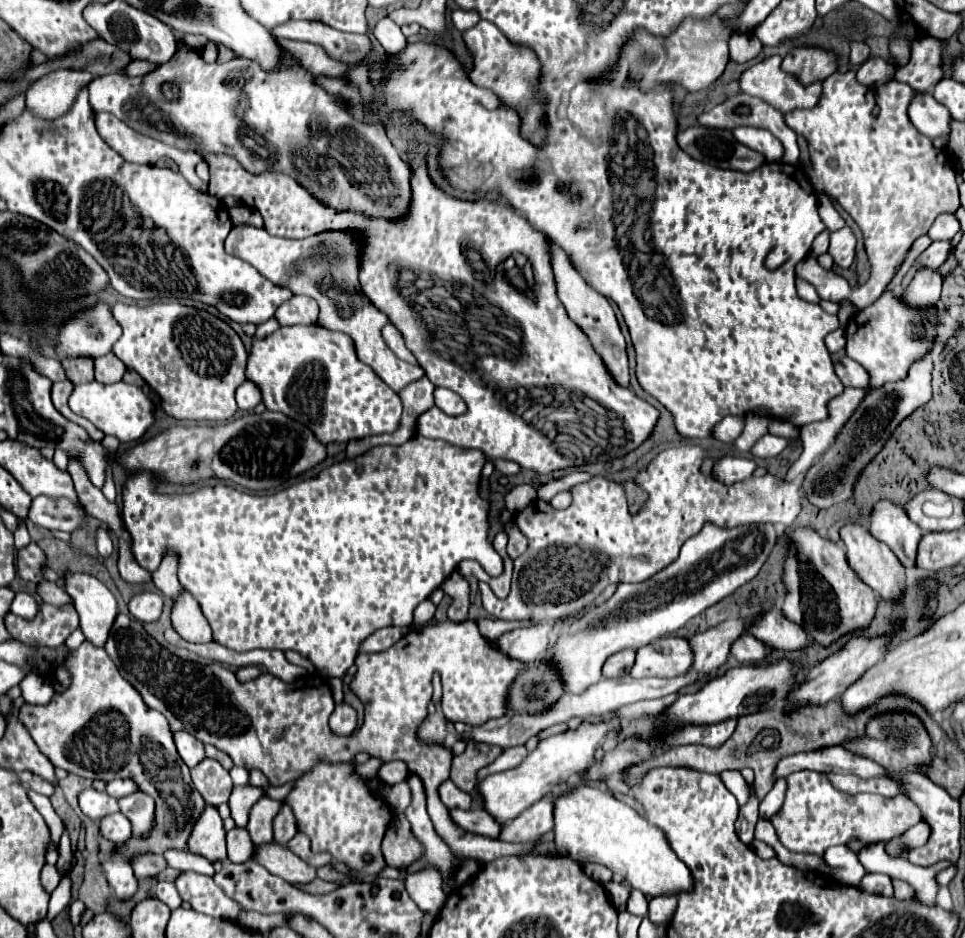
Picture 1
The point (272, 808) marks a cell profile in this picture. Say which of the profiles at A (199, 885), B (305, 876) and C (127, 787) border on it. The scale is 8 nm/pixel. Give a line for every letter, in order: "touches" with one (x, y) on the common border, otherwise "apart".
A: apart
B: touches (263, 842)
C: apart

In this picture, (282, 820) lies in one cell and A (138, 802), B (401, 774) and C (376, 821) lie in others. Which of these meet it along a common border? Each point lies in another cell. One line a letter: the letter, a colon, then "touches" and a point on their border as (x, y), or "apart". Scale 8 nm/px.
A: apart
B: apart
C: touches (293, 813)

